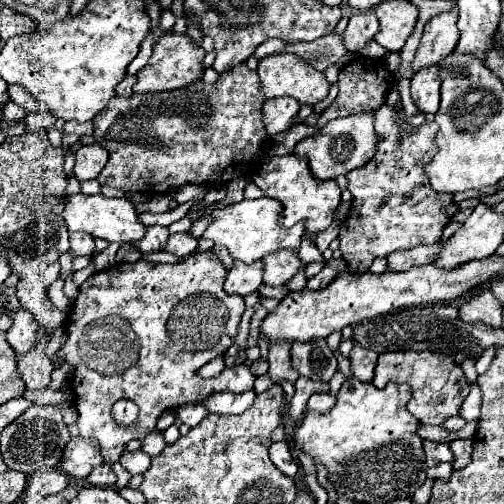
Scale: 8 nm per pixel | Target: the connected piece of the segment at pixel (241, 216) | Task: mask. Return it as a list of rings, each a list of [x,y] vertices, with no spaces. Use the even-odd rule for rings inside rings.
[[[259,197],[253,201],[245,199],[241,203],[233,203],[227,207],[215,207],[209,213],[209,217],[211,217],[211,221],[203,233],[203,239],[225,245],[229,249],[229,255],[243,263],[259,261],[267,253],[275,253],[279,249],[299,249],[301,237],[305,235],[303,223],[297,223],[291,229],[285,229],[279,223],[281,203],[277,199],[269,199],[269,197]]]

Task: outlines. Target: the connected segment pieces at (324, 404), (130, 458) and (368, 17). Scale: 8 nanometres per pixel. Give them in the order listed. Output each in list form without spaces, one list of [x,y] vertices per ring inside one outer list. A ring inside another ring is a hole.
[[[321,393],[321,395],[313,395],[311,399],[309,399],[309,405],[307,405],[307,409],[309,411],[329,411],[333,405],[335,405],[335,395],[331,395],[331,393]]]
[[[133,451],[133,453],[123,453],[121,457],[121,465],[131,473],[131,475],[141,475],[147,471],[151,463],[151,457],[145,451]]]
[[[357,13],[349,19],[347,29],[343,33],[343,43],[347,45],[349,53],[359,51],[369,39],[373,39],[373,35],[379,30],[379,22],[376,15],[373,13]]]

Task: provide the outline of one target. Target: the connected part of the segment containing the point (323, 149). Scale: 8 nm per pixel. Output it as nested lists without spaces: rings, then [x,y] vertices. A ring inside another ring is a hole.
[[[357,113],[353,117],[345,117],[345,119],[335,119],[329,121],[323,129],[319,129],[315,135],[301,139],[293,153],[299,157],[305,157],[309,163],[311,173],[319,179],[335,179],[339,175],[347,175],[349,171],[365,165],[367,161],[371,161],[371,157],[375,155],[375,145],[377,145],[377,137],[375,137],[375,129],[373,129],[375,117],[373,113]]]

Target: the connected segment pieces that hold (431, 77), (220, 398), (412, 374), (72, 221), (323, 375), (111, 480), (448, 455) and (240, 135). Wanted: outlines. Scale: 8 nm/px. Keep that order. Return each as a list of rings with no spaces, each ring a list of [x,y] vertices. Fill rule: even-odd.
[[[437,65],[419,69],[411,77],[411,97],[413,97],[413,103],[419,107],[419,111],[437,113],[439,87],[441,87],[441,79],[437,75]]]
[[[245,391],[241,395],[231,395],[231,393],[213,393],[213,397],[207,397],[203,401],[205,409],[209,413],[243,413],[247,407],[251,407],[255,399],[255,391]]]
[[[397,351],[397,353],[381,353],[373,385],[383,389],[387,381],[407,383],[413,389],[413,399],[407,409],[415,415],[423,425],[443,425],[445,419],[459,415],[459,409],[469,393],[469,383],[459,365],[451,355],[439,351]]]
[[[83,193],[71,195],[65,201],[63,219],[65,219],[65,225],[67,225],[69,233],[85,231],[91,237],[99,237],[99,239],[107,239],[107,241],[135,243],[145,235],[145,225],[141,225],[137,221],[135,207],[123,197],[121,199],[109,199],[109,197],[103,197],[103,195],[83,195]]]
[[[315,339],[315,341],[307,341],[307,343],[293,343],[291,345],[291,365],[299,371],[299,375],[311,377],[313,381],[329,381],[333,377],[333,373],[337,371],[337,359],[335,359],[333,351],[329,349],[329,345],[325,343],[325,339]]]
[[[103,463],[101,467],[95,467],[87,479],[91,485],[97,485],[97,487],[113,487],[117,481],[111,465],[107,465],[107,463]]]
[[[423,441],[423,449],[425,449],[425,455],[427,455],[427,465],[433,467],[437,463],[451,463],[453,461],[453,453],[449,449],[449,445],[445,443],[433,443],[433,441]]]
[[[245,63],[237,65],[235,69],[219,75],[219,81],[209,85],[205,81],[197,81],[193,85],[187,85],[183,89],[177,91],[165,91],[165,93],[143,93],[143,95],[133,95],[133,97],[113,97],[107,107],[103,109],[103,113],[97,113],[97,117],[93,117],[93,127],[95,127],[95,139],[109,151],[109,161],[105,165],[105,169],[101,171],[101,175],[97,177],[97,181],[101,185],[107,187],[115,187],[115,189],[123,189],[123,191],[131,191],[131,193],[167,193],[167,191],[175,191],[181,185],[189,185],[189,183],[197,183],[197,185],[227,185],[233,179],[239,177],[251,177],[255,173],[255,169],[259,167],[261,159],[263,159],[263,141],[267,141],[267,131],[263,125],[263,115],[261,115],[261,107],[265,103],[265,97],[259,89],[259,77],[255,71],[251,71]]]

